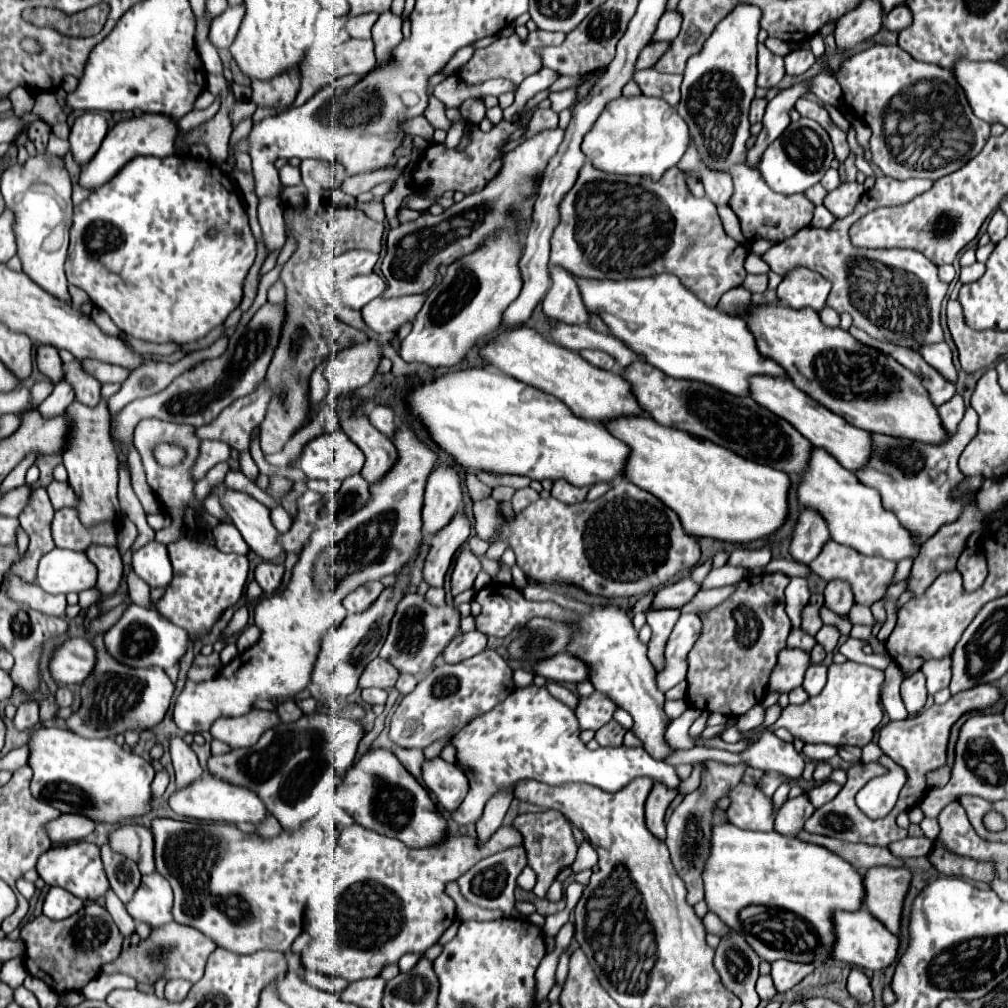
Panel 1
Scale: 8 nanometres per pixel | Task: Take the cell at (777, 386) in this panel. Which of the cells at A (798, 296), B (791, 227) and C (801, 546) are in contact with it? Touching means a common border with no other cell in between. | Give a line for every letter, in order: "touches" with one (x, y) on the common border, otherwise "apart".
A: apart
B: apart
C: apart

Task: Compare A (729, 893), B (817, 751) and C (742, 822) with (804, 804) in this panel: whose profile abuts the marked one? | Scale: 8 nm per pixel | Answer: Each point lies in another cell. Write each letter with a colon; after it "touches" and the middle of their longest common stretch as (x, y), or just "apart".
A: touches (784, 834)
B: apart
C: touches (774, 821)

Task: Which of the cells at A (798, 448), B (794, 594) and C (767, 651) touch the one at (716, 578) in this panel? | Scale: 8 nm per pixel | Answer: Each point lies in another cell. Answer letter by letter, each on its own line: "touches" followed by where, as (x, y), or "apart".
A: apart
B: apart
C: touches (740, 579)

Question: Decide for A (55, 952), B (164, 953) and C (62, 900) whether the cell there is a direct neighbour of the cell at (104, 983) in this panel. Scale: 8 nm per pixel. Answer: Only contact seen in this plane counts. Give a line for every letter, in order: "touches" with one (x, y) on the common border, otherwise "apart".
A: touches (88, 982)
B: touches (123, 975)
C: apart

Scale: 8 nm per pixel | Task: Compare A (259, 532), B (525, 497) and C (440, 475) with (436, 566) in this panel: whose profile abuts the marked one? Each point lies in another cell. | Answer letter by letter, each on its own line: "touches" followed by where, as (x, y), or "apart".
A: apart
B: apart
C: touches (445, 526)

